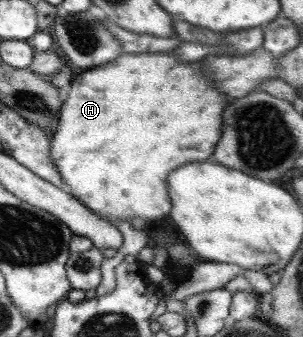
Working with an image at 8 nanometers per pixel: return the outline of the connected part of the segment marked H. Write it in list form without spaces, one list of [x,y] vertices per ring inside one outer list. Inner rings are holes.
[[[262,47],[256,48],[254,51],[242,56],[224,56],[223,54],[204,56],[204,59],[200,59],[198,63],[184,62],[184,65],[178,63],[177,57],[168,52],[121,53],[116,59],[108,63],[83,71],[75,71],[70,83],[70,91],[59,107],[56,127],[49,134],[50,161],[58,172],[62,183],[68,186],[69,194],[76,198],[76,201],[79,201],[84,207],[90,209],[92,213],[95,213],[100,219],[105,219],[110,224],[114,224],[116,219],[129,221],[133,217],[140,217],[150,226],[160,223],[162,216],[169,213],[171,206],[167,196],[167,185],[165,184],[167,173],[186,162],[210,159],[215,143],[218,141],[218,137],[220,137],[222,99],[224,97],[226,99],[242,97],[249,91],[256,90],[256,85],[260,85],[262,81],[276,79],[275,59],[276,57],[272,57]]]

